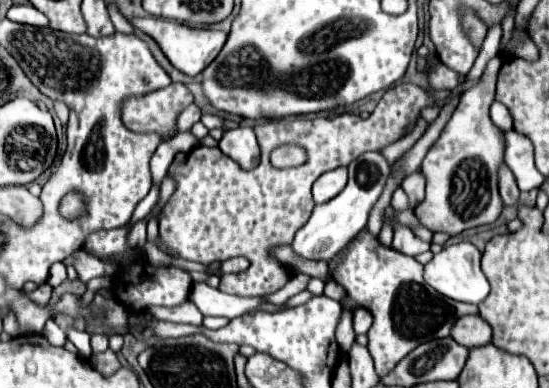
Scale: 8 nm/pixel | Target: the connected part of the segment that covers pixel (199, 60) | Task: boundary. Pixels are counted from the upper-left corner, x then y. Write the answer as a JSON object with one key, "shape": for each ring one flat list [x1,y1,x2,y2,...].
{"shape":[[149,16,149,18,131,18,131,24,143,32,147,32,151,38,157,40,157,44,161,46,161,50,165,52,165,56,169,58,169,62,185,72,187,76,197,76,199,72,203,72,203,68,207,68,215,58,217,54,221,52,225,40,227,40,227,34,225,32,219,32,219,30,195,30,195,28,187,28,187,26,181,26,177,22,169,22,169,20,163,20,163,18,155,18,155,16]]}

